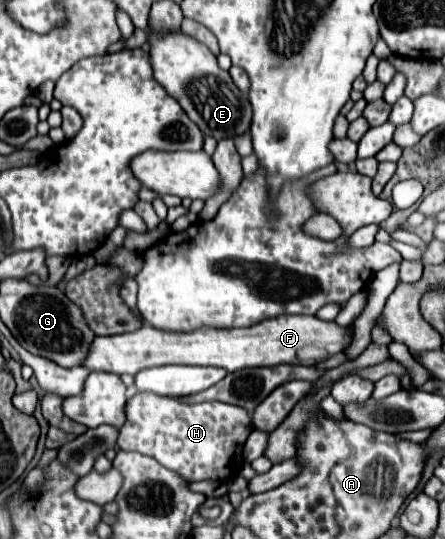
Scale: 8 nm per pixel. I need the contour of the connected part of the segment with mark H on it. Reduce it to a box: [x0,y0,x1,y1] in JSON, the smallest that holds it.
[119,393,251,481]

